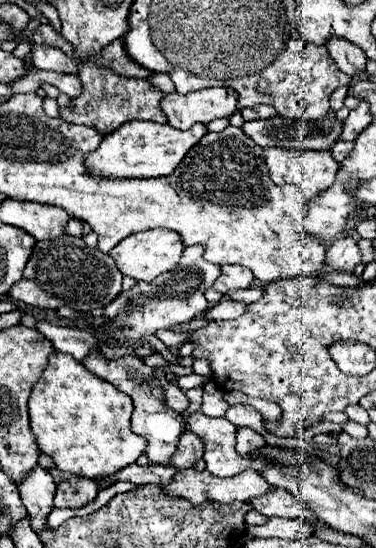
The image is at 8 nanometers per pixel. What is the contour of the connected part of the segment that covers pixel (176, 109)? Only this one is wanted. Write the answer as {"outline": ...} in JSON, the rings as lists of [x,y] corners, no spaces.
{"outline":[[[213,87],[213,89],[199,89],[187,95],[181,93],[167,93],[161,99],[161,109],[167,113],[169,125],[175,129],[189,129],[193,123],[209,123],[217,117],[231,117],[237,111],[237,93],[229,87]]]}

